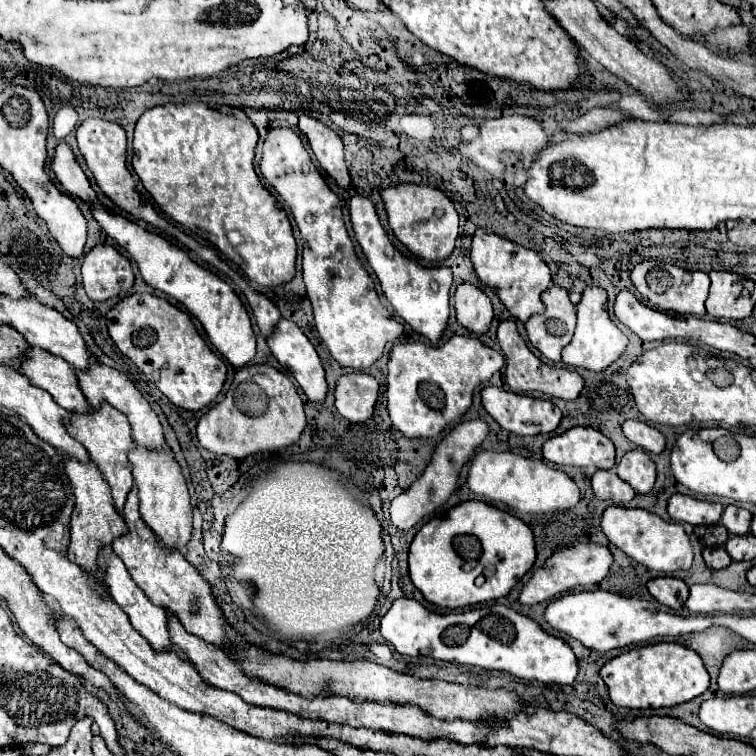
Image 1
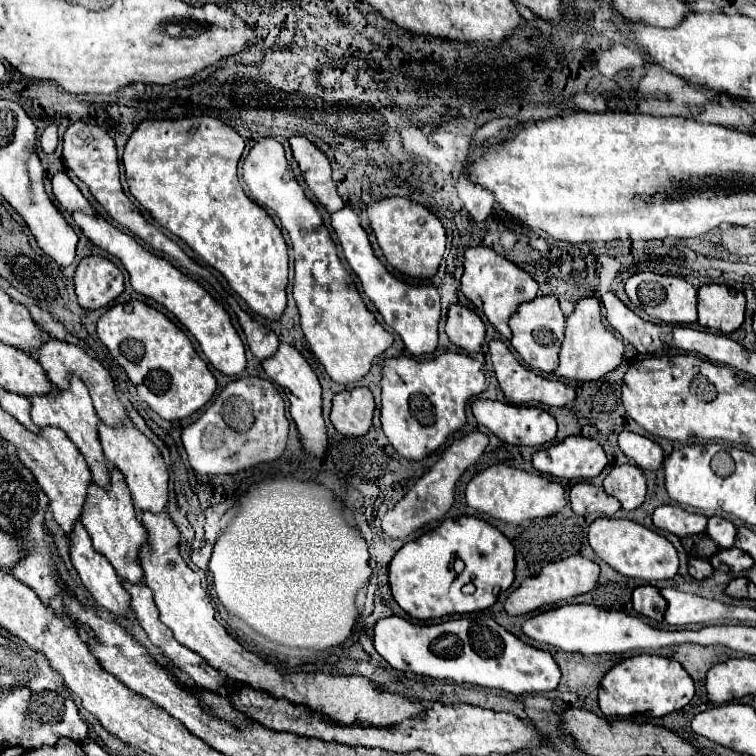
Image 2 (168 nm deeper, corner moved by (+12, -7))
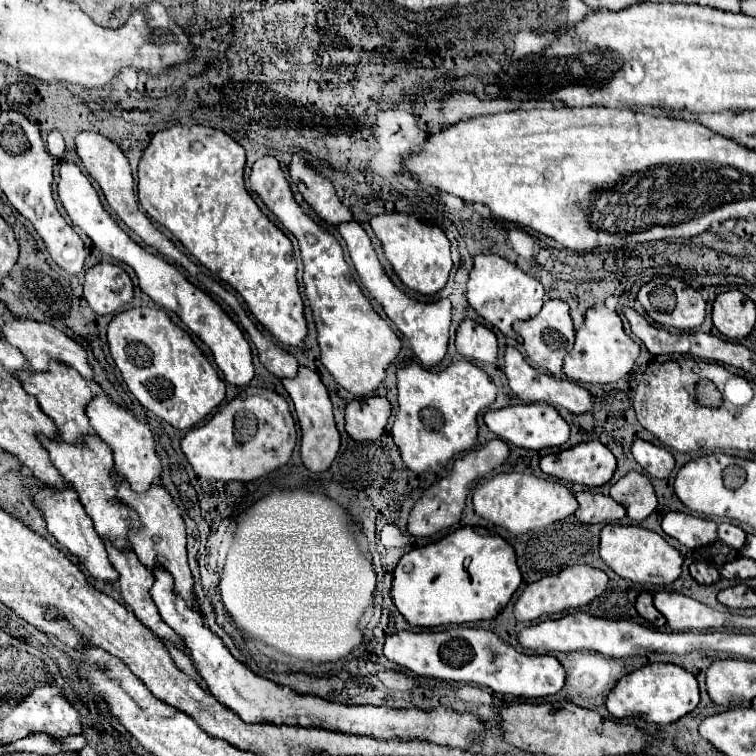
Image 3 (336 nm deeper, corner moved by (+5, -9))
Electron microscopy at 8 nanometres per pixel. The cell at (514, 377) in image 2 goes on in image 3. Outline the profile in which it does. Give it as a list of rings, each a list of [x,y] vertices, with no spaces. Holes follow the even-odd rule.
[[[507,347],[505,351],[505,375],[509,381],[511,391],[525,403],[549,403],[549,405],[559,405],[565,407],[571,413],[585,413],[591,409],[591,395],[585,387],[569,381],[569,379],[557,379],[553,375],[547,373],[539,373],[537,369],[533,369],[523,355],[515,349],[515,347]]]

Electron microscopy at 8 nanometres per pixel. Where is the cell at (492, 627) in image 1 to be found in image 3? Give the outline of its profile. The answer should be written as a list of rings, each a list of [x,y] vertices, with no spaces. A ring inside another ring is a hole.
[[[451,627],[447,631],[399,631],[385,639],[383,655],[419,677],[435,677],[455,683],[475,683],[495,693],[513,697],[555,695],[565,681],[565,669],[553,655],[525,655],[515,651],[497,633],[473,627]]]

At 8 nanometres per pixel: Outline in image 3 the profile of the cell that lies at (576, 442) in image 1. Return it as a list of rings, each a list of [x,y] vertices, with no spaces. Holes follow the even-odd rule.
[[[601,441],[579,443],[559,455],[545,455],[541,459],[541,471],[549,477],[597,487],[607,483],[615,473],[615,455]]]

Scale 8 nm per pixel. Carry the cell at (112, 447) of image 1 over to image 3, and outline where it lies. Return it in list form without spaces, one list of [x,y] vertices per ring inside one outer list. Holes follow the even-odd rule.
[[[51,363],[47,373],[37,373],[37,371],[19,373],[19,379],[21,379],[25,391],[39,401],[41,411],[55,421],[61,437],[65,435],[63,439],[67,443],[79,445],[79,443],[83,443],[83,439],[87,435],[93,433],[93,427],[89,423],[89,417],[87,417],[87,405],[95,395],[91,391],[89,383],[79,375],[79,371],[75,371],[71,367],[63,367],[61,363]]]

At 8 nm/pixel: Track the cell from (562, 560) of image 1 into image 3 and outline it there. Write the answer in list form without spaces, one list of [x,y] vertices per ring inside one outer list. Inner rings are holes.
[[[571,565],[557,575],[547,575],[539,581],[527,585],[515,603],[515,609],[513,609],[515,619],[521,623],[529,623],[529,621],[539,619],[541,615],[553,615],[553,613],[561,613],[565,609],[583,607],[605,591],[607,581],[609,579],[601,569],[595,569],[589,565]]]

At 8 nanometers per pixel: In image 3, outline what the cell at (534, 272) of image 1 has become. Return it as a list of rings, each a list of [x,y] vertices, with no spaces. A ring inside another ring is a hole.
[[[475,255],[475,265],[467,281],[467,301],[503,335],[515,337],[513,323],[537,315],[543,307],[543,295],[543,285],[535,277],[523,273],[517,265],[501,259],[499,255]]]

